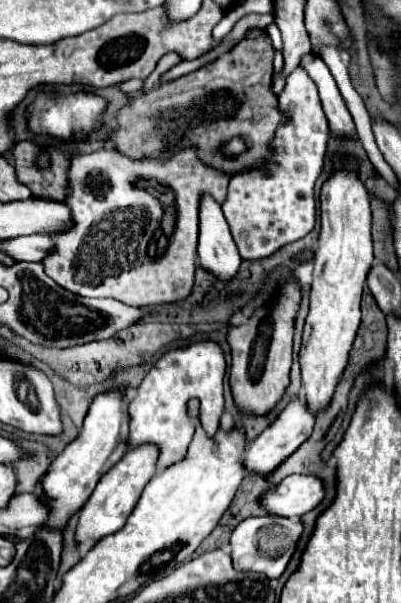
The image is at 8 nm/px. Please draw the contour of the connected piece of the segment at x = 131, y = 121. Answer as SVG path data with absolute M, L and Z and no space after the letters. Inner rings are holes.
M267 35L259 39L243 39L237 43L231 51L223 53L219 59L211 61L209 65L183 75L171 83L159 85L157 89L151 89L149 93L143 93L141 97L133 99L119 111L119 129L111 135L111 141L115 143L115 149L131 159L157 159L163 157L165 151L175 151L185 145L195 145L199 151L199 157L209 167L215 167L225 173L239 173L241 169L257 167L265 161L269 155L269 141L275 135L275 127L281 123L281 113L277 111L277 97L271 93L271 75L273 75L273 45ZM233 137L243 137L249 141L247 151L243 151L239 157L229 157L223 153L223 147Z

